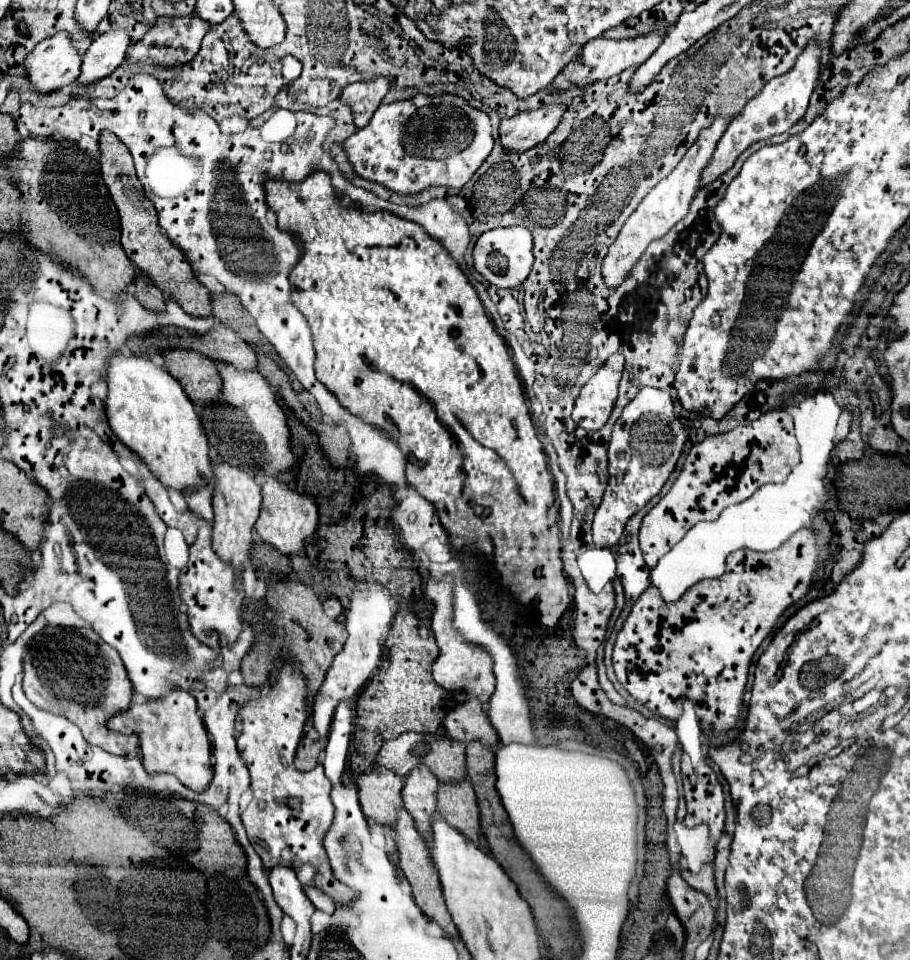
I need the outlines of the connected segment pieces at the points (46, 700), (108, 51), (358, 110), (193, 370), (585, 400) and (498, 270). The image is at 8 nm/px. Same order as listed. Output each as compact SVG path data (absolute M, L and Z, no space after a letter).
M45 626L29 644L23 660L23 690L27 698L49 712L61 714L79 726L85 740L111 754L135 754L139 748L137 736L125 736L105 726L105 720L131 704L131 680L125 666L109 644L99 642L91 628L61 628Z
M123 28L97 34L83 56L79 82L91 84L109 76L125 60L129 44L131 44L131 36Z
M371 76L369 80L353 82L343 90L341 100L351 104L357 128L369 124L387 90L389 90L389 76Z
M173 348L163 350L167 372L179 380L191 402L207 404L219 396L219 372L211 358L199 352Z
M621 354L609 356L607 362L581 388L573 408L575 424L579 424L585 430L599 430L607 422L617 400L623 362L625 358Z
M509 226L509 228L493 228L479 236L473 248L475 268L483 278L501 288L519 286L533 268L533 236L525 226Z

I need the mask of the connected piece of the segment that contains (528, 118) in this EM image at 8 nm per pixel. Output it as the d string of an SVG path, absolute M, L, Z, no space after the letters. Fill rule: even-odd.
M551 104L537 110L519 112L501 120L499 136L505 150L525 152L541 144L561 122L565 104Z

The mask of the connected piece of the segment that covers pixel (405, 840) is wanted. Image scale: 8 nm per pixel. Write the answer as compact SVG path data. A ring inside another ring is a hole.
M401 806L397 810L397 822L395 822L395 842L397 842L397 852L399 852L399 868L401 872L405 874L405 878L409 880L411 888L413 888L413 898L415 898L415 904L431 918L435 920L443 932L453 938L457 934L457 928L451 920L451 914L447 912L447 906L445 906L445 900L443 900L443 894L441 894L441 884L439 884L439 878L435 874L435 866L431 866L431 854L427 850L427 842L425 838L417 832L415 828L415 822L411 818L411 814L405 810L405 806Z

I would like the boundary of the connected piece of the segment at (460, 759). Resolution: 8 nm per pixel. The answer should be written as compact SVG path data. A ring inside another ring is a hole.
M405 732L393 740L387 740L383 748L377 754L375 764L387 766L389 770L395 770L395 774L405 776L411 768L425 764L439 782L453 782L453 780L465 780L465 744L459 740L453 740L449 736L433 736L433 734L419 734L419 732Z

